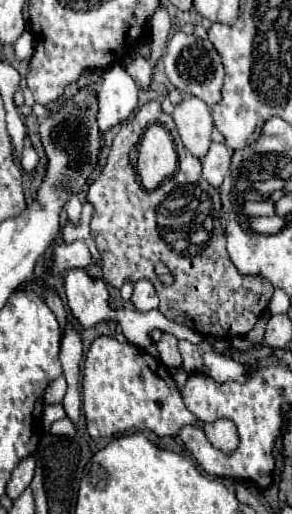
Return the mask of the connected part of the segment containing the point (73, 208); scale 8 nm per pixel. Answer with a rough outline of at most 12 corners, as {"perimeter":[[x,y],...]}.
{"perimeter":[[70,196],[66,214],[76,222],[82,212],[78,196]]}

